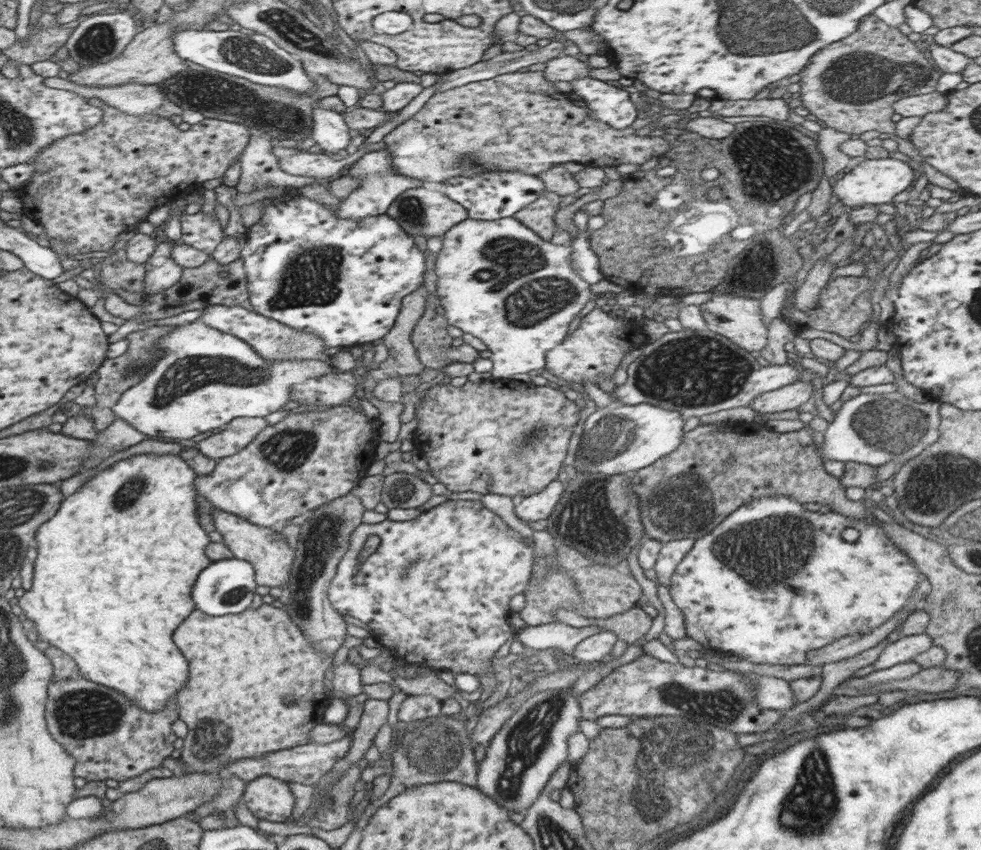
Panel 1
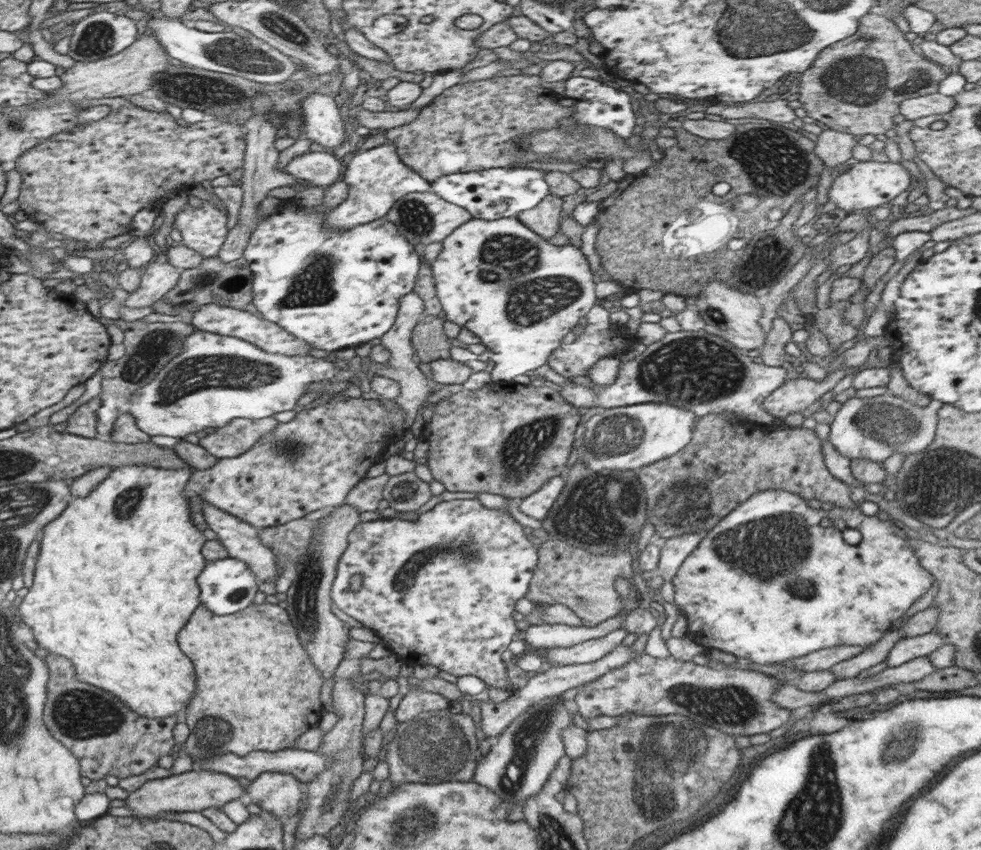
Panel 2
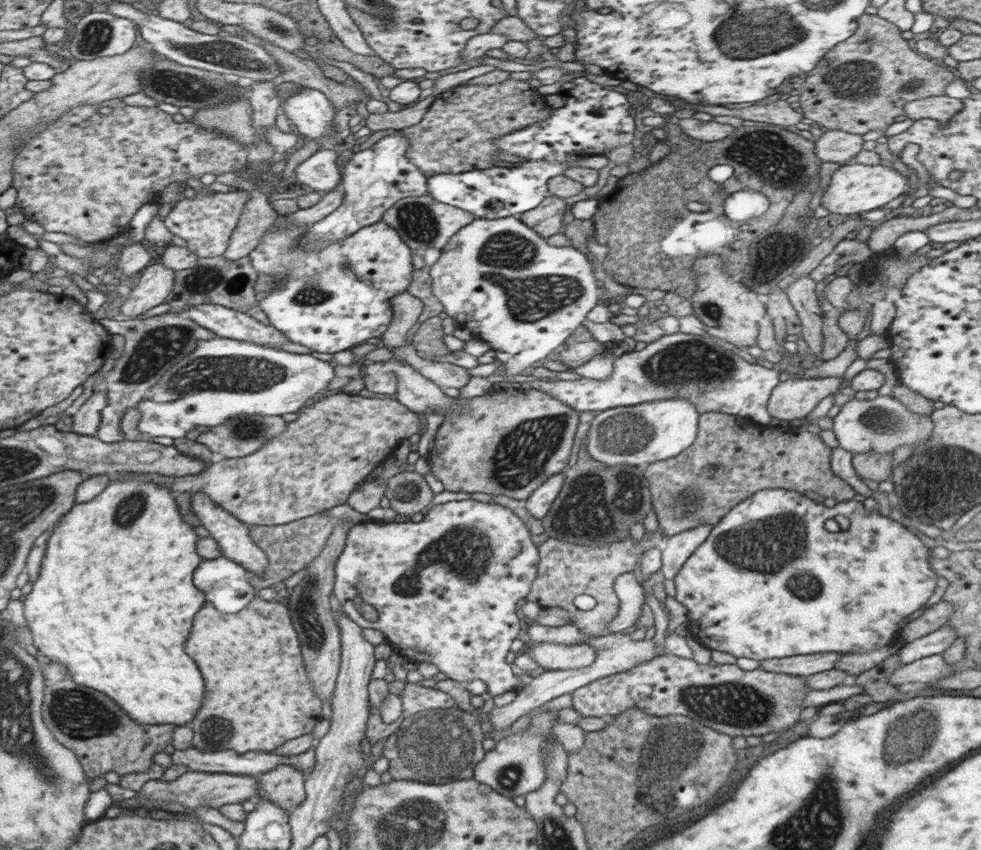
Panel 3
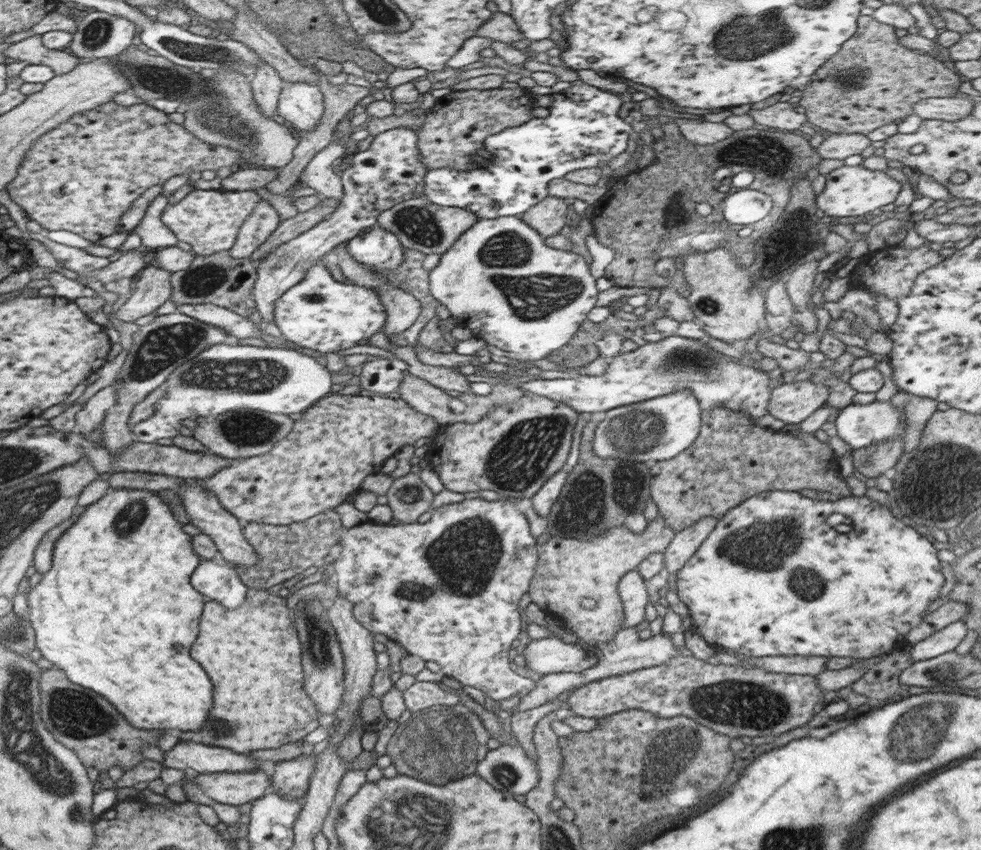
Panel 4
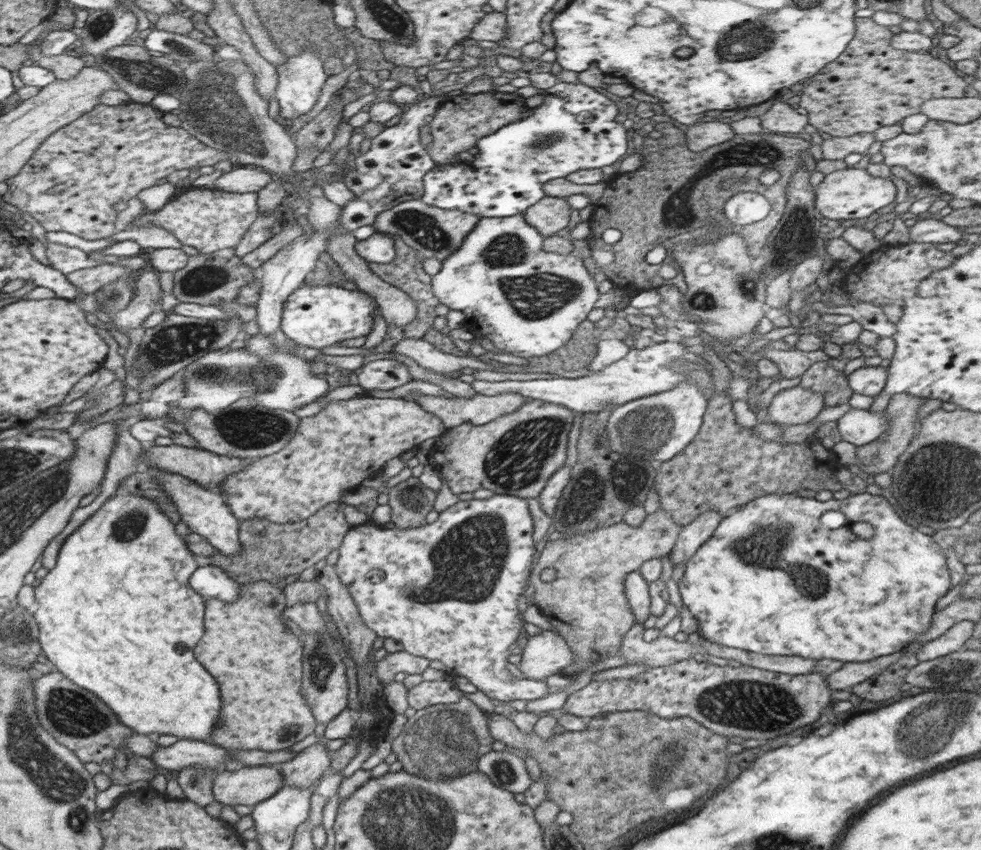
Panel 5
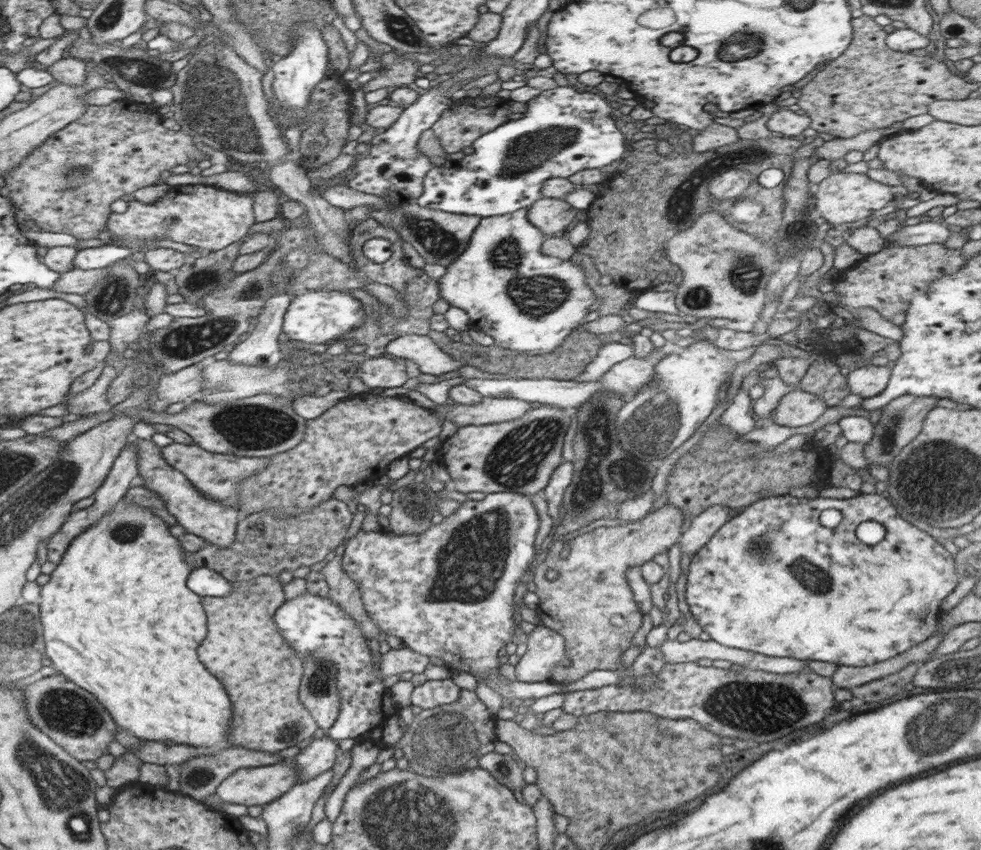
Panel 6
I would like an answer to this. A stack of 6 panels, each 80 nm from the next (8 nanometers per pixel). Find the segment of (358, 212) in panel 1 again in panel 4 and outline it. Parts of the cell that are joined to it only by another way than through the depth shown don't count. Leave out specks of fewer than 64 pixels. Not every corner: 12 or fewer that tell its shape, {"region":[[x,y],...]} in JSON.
{"region":[[392,128],[342,172],[338,208],[259,264],[264,320],[323,255],[424,196],[416,132]]}

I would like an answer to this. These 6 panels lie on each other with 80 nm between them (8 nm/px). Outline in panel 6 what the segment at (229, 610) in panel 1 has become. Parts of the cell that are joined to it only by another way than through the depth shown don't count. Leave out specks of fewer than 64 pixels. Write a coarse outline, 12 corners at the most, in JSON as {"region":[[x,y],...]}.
{"region":[[211,568],[193,569],[188,588],[200,597],[226,597],[232,582]]}

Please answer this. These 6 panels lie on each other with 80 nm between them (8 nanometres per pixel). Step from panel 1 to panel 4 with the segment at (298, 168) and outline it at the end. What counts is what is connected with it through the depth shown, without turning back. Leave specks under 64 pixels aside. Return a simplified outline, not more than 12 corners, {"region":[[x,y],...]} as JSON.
{"region":[[352,145],[325,147],[306,165],[299,183],[322,198],[341,201],[342,180],[331,165]]}

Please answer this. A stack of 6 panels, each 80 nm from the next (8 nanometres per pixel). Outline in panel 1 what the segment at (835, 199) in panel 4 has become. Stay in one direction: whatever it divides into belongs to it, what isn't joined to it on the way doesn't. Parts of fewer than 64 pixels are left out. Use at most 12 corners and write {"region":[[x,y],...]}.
{"region":[[889,157],[860,159],[831,188],[851,209],[890,203],[914,170]]}

